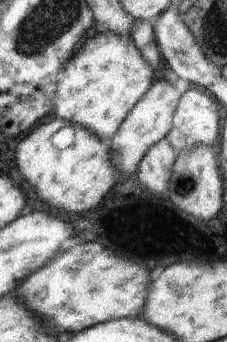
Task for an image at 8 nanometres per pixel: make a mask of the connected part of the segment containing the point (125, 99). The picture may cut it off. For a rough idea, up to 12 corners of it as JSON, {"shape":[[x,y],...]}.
{"shape":[[104,28],[63,66],[57,119],[113,137],[156,70]]}

